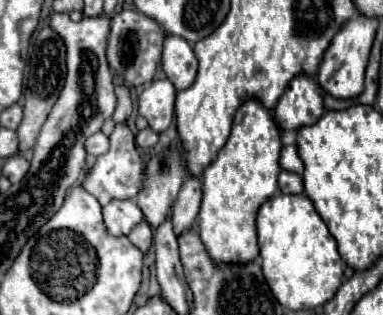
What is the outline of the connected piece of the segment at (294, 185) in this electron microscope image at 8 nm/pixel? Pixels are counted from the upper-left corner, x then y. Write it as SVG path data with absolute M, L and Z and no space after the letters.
M281 172L279 174L279 188L283 194L301 194L303 192L303 180L295 172Z

